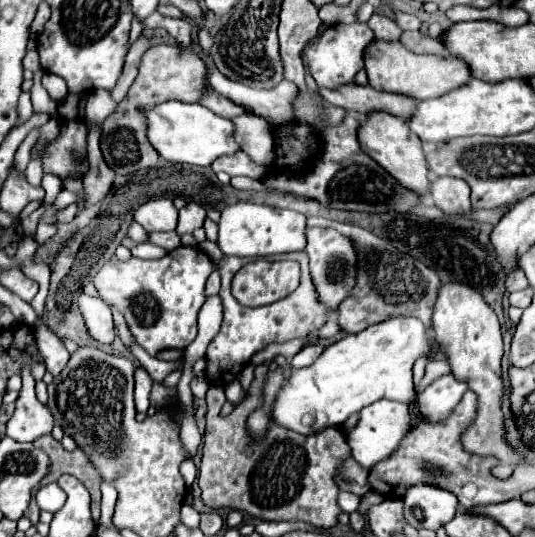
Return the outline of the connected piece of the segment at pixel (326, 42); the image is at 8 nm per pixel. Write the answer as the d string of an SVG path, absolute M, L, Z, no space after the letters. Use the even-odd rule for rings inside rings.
M352 23L352 25L330 25L322 31L316 39L308 41L304 47L304 61L310 69L310 75L318 83L318 87L340 87L352 83L356 73L364 67L364 47L374 39L372 29L366 23Z

